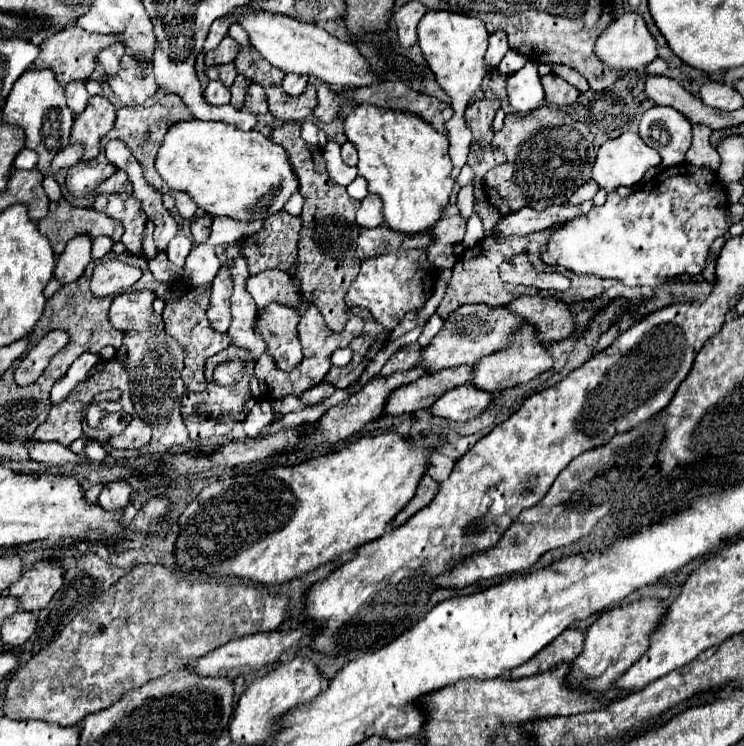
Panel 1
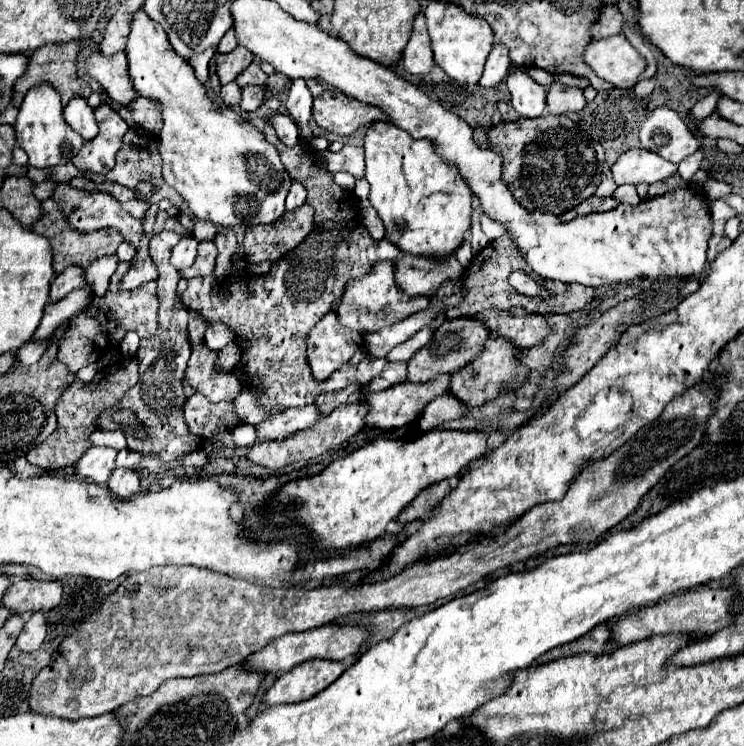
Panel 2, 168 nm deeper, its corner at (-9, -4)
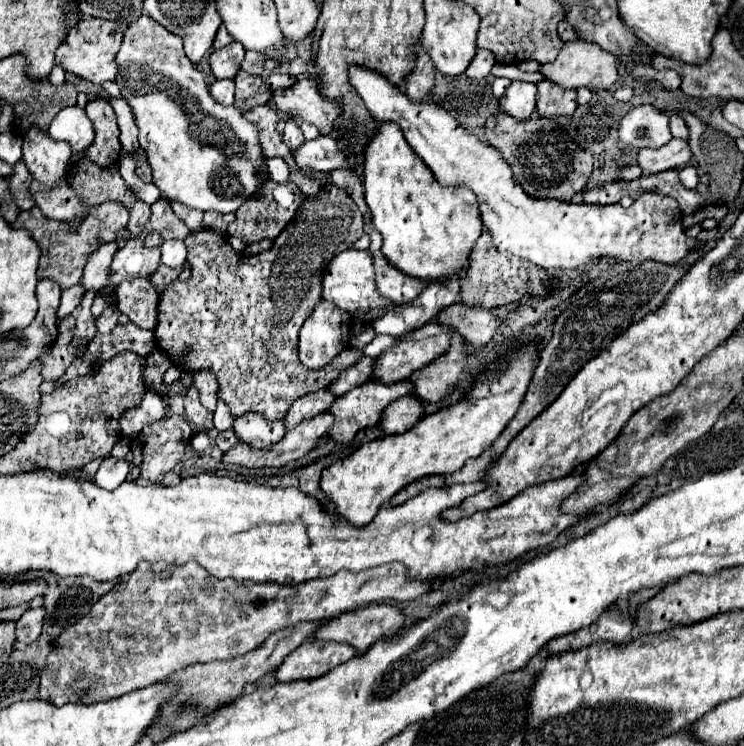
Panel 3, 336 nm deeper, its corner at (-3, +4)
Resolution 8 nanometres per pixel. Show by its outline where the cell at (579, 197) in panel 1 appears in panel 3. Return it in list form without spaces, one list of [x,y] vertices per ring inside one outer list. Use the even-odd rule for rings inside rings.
[[[626,165],[618,171],[618,179],[622,181],[632,181],[632,179],[638,179],[642,175],[642,169],[638,165]]]

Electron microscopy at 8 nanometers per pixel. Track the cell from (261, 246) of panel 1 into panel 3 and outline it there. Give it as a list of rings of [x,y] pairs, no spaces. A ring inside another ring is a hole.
[[[270,179],[270,183],[262,187],[262,195],[258,195],[258,199],[250,199],[250,203],[242,207],[242,211],[236,211],[236,219],[228,225],[228,235],[240,237],[246,245],[262,241],[262,239],[276,239],[294,217],[300,203],[302,203],[302,193],[292,181],[274,183]]]

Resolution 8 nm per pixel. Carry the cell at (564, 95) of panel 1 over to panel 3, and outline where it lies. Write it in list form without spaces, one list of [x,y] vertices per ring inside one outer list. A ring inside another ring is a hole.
[[[548,79],[538,83],[538,115],[540,117],[556,117],[556,115],[572,115],[576,109],[576,91],[564,89]]]

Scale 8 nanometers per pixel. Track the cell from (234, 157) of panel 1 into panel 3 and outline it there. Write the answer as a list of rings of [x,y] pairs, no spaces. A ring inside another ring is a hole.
[[[142,15],[140,19],[128,25],[122,47],[116,55],[116,63],[122,73],[126,73],[128,69],[150,73],[150,75],[118,75],[116,83],[122,91],[122,97],[134,109],[136,125],[140,129],[138,141],[148,155],[154,183],[162,191],[162,197],[166,197],[168,201],[180,201],[200,211],[230,213],[238,211],[244,205],[244,201],[252,199],[262,189],[270,173],[266,169],[266,155],[262,153],[260,147],[258,125],[250,123],[238,107],[234,105],[224,107],[212,99],[204,75],[188,61],[180,37],[166,31],[148,15]]]

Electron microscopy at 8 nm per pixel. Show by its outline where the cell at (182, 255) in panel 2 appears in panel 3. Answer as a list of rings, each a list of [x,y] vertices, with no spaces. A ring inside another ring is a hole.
[[[168,239],[160,245],[162,263],[168,267],[182,267],[186,263],[186,245],[182,239]]]

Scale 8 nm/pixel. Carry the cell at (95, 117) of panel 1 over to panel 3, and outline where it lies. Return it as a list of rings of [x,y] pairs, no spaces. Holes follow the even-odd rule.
[[[92,99],[86,105],[86,113],[94,123],[96,137],[86,149],[86,157],[100,167],[108,167],[114,155],[120,153],[120,129],[116,125],[116,113],[106,99]]]

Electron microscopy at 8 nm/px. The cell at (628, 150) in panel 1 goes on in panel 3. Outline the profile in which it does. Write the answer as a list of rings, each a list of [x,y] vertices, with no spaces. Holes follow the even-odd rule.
[[[672,139],[666,147],[660,149],[640,149],[638,151],[638,165],[642,167],[644,175],[668,171],[668,169],[680,169],[688,165],[692,157],[692,151],[686,141]]]

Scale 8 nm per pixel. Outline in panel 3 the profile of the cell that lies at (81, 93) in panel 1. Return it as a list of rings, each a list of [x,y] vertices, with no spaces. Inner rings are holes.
[[[78,105],[64,107],[52,119],[48,133],[50,133],[52,139],[68,141],[72,145],[74,153],[84,151],[94,139],[94,127],[92,127],[88,115],[84,113],[84,109],[80,109]]]

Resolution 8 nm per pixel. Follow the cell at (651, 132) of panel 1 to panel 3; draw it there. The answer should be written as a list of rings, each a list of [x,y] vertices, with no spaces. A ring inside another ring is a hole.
[[[638,105],[638,107],[634,107],[634,109],[620,121],[620,127],[618,127],[620,147],[636,147],[636,149],[652,147],[652,149],[658,149],[658,147],[666,145],[666,143],[672,139],[668,121],[670,121],[670,117],[666,115],[666,111],[656,109],[654,105]]]

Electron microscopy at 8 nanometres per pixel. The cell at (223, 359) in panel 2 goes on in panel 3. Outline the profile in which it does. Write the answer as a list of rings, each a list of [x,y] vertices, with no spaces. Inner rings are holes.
[[[194,371],[192,379],[194,379],[194,387],[198,387],[198,391],[200,391],[202,403],[206,403],[206,407],[210,411],[214,411],[216,395],[218,395],[218,381],[216,381],[214,371]]]

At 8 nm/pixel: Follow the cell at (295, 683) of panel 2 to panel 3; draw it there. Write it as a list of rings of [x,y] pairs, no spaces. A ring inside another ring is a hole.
[[[308,641],[302,643],[292,655],[288,655],[282,665],[276,669],[278,683],[314,679],[328,673],[332,667],[352,659],[356,655],[354,647],[346,643],[320,643]]]

